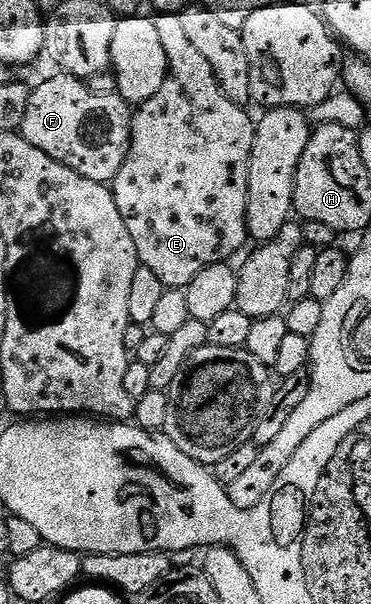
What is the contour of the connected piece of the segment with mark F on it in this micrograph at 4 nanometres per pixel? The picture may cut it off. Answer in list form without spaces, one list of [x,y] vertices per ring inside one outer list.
[[[56,72],[53,75],[53,78],[46,79],[40,87],[32,90],[30,104],[26,104],[26,116],[18,132],[30,144],[34,144],[34,148],[46,152],[50,160],[66,164],[66,168],[78,172],[78,176],[86,180],[111,184],[118,176],[122,164],[126,164],[126,156],[130,152],[133,107],[115,92],[99,94],[88,87],[91,85],[87,81],[63,72]]]

